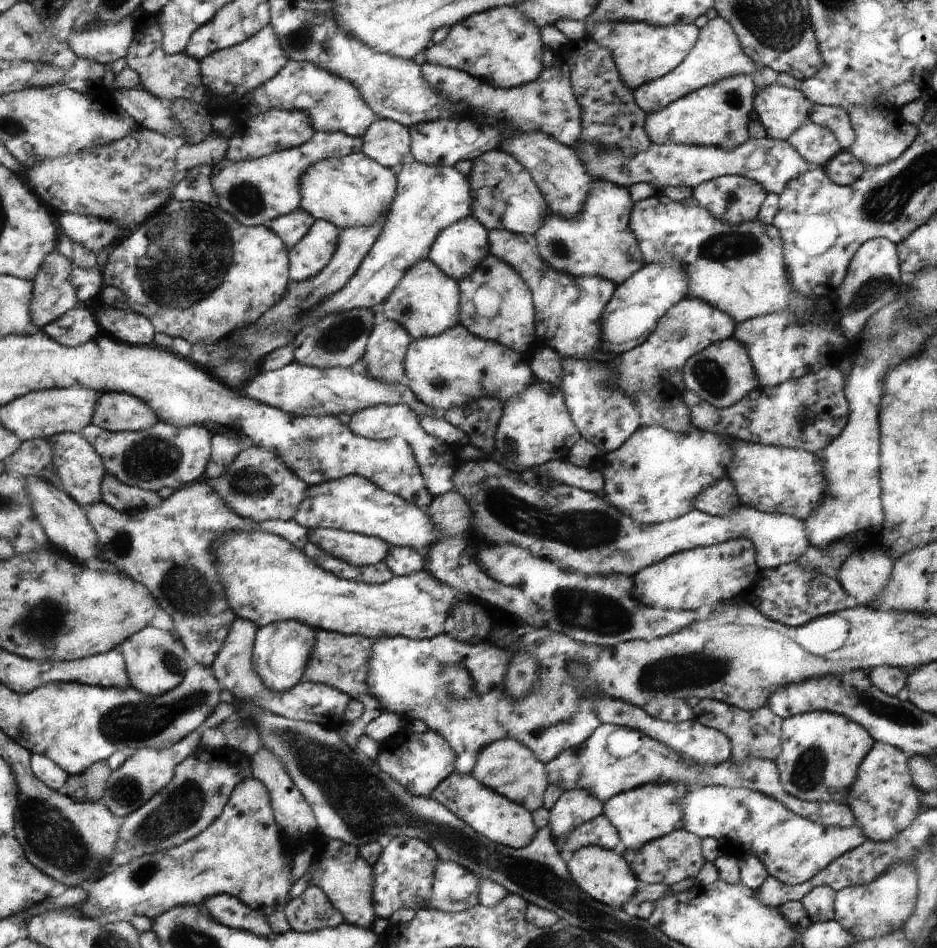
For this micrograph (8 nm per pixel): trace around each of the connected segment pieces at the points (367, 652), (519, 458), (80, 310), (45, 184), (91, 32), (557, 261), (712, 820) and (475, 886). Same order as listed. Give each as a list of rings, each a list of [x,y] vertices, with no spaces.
[[[316,629],[315,651],[308,660],[306,681],[318,682],[332,686],[340,692],[348,693],[352,699],[361,694],[374,696],[368,688],[368,658],[372,656],[374,640],[362,635],[344,635],[324,629]]]
[[[544,380],[532,384],[524,392],[512,396],[505,404],[495,435],[496,455],[506,462],[529,469],[545,464],[548,460],[567,461],[571,448],[581,438],[579,428],[568,412],[563,391]]]
[[[89,305],[72,309],[62,319],[45,327],[44,331],[67,347],[80,347],[91,343],[103,333],[101,324],[94,318]]]
[[[146,127],[130,132],[128,138],[106,144],[102,148],[84,151],[82,154],[68,154],[56,160],[42,160],[25,174],[34,192],[58,215],[61,213],[84,214],[110,222],[120,222],[123,227],[134,227],[150,218],[150,212],[158,212],[168,204],[177,192],[172,187],[176,170],[178,152],[184,145],[181,137],[162,134]]]
[[[130,15],[122,22],[113,20],[93,29],[77,30],[70,41],[71,47],[79,57],[86,56],[104,64],[126,59],[136,40],[137,21]]]
[[[595,179],[592,192],[584,208],[574,218],[560,218],[550,214],[544,226],[535,234],[540,242],[540,256],[572,276],[600,276],[620,286],[631,279],[645,265],[639,240],[631,228],[634,202],[627,188],[602,179]]]
[[[694,786],[682,794],[680,804],[685,831],[702,840],[706,836],[715,838],[723,850],[738,860],[754,854],[764,863],[769,876],[789,885],[810,880],[839,856],[867,840],[857,824],[852,828],[824,826],[798,816],[771,796],[744,787]]]
[[[447,860],[436,866],[428,909],[457,913],[472,910],[479,903],[479,881],[475,873]]]

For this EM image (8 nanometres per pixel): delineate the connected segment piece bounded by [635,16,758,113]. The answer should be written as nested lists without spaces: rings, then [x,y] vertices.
[[[718,16],[710,19],[706,26],[699,29],[696,52],[692,52],[692,56],[688,56],[688,60],[684,60],[680,68],[675,68],[667,75],[636,88],[635,99],[645,113],[658,112],[666,108],[668,104],[675,103],[676,100],[683,99],[684,96],[691,95],[692,92],[699,91],[708,85],[718,83],[724,78],[740,74],[751,75],[757,66],[755,61],[743,51],[742,43],[731,23]]]

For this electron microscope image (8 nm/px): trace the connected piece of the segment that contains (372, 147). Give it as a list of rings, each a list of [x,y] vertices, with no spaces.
[[[377,118],[375,122],[368,127],[367,134],[361,137],[364,140],[361,151],[366,156],[371,157],[372,160],[379,161],[381,165],[388,168],[402,164],[404,156],[412,150],[410,128],[393,120]]]

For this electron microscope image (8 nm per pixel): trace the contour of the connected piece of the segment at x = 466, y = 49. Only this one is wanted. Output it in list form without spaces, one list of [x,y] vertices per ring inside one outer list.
[[[496,7],[452,26],[448,36],[424,50],[426,63],[460,69],[493,87],[510,89],[532,83],[543,72],[542,54],[547,49],[540,29],[528,22],[520,8]]]

